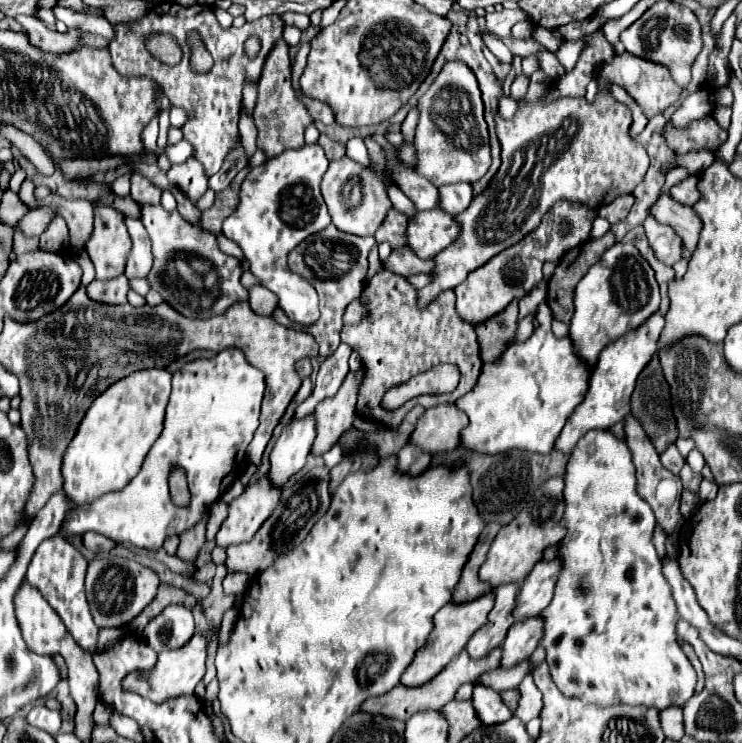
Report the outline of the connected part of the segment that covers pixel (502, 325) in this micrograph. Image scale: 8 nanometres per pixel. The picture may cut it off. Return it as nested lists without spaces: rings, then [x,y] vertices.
[[[513,300],[513,304],[509,304],[497,316],[487,318],[485,322],[473,326],[483,362],[495,362],[513,344],[517,322],[519,322],[519,306],[517,300]]]

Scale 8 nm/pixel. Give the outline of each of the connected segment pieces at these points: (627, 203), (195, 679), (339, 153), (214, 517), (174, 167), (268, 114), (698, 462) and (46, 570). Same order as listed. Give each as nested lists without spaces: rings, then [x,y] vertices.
[[[625,194],[625,196],[615,198],[611,204],[601,206],[601,208],[599,208],[599,216],[607,218],[611,224],[615,224],[615,222],[623,220],[623,218],[629,214],[631,206],[633,206],[633,196],[631,196],[631,194]]]
[[[195,634],[183,648],[161,652],[159,660],[157,660],[157,668],[153,668],[151,674],[143,674],[143,672],[129,674],[125,678],[125,688],[129,688],[131,692],[139,692],[141,696],[145,696],[147,700],[153,700],[153,702],[177,698],[177,696],[183,696],[183,694],[193,694],[195,686],[205,676],[207,642],[209,642],[207,634]]]
[[[321,136],[321,138],[319,138],[319,144],[321,144],[321,148],[325,150],[325,154],[327,154],[329,160],[335,160],[335,158],[343,158],[343,156],[345,156],[345,146],[329,140],[327,136]]]
[[[217,500],[213,506],[211,506],[211,518],[209,518],[209,524],[207,524],[207,540],[213,540],[219,526],[223,524],[223,520],[227,518],[227,504],[223,500]]]
[[[195,158],[187,160],[185,164],[171,164],[169,182],[185,190],[191,202],[197,202],[197,198],[201,198],[201,194],[207,190],[207,176],[203,164]]]
[[[279,38],[273,44],[273,50],[269,52],[261,78],[259,78],[259,96],[253,110],[253,120],[259,130],[257,146],[265,152],[267,158],[279,156],[287,148],[301,148],[303,146],[303,130],[307,124],[313,122],[301,100],[295,96],[295,90],[291,86],[291,60],[287,54],[289,46],[283,38]]]
[[[691,450],[689,456],[687,456],[687,464],[693,468],[695,474],[701,474],[701,468],[705,466],[705,460],[703,460],[703,456],[701,456],[699,450]]]
[[[53,536],[49,540],[45,540],[33,554],[31,564],[27,568],[25,580],[35,586],[43,598],[49,602],[49,606],[59,614],[59,618],[63,620],[67,632],[73,636],[73,640],[89,654],[97,652],[97,634],[99,628],[95,626],[89,606],[87,606],[87,598],[85,598],[85,588],[83,588],[83,580],[85,580],[85,570],[87,570],[87,560],[83,558],[83,554],[69,544],[67,540],[61,540],[61,536]]]

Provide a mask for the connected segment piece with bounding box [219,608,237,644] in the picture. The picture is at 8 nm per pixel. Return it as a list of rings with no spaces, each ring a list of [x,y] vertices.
[[[229,608],[221,620],[221,638],[219,644],[225,644],[225,640],[229,640],[229,632],[233,630],[233,624],[237,620],[237,608]]]

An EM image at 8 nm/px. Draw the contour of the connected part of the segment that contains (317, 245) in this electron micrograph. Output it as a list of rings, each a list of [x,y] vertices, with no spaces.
[[[327,226],[323,232],[309,236],[293,252],[289,252],[289,268],[293,268],[293,272],[309,280],[315,286],[321,300],[321,318],[317,320],[317,324],[309,326],[307,332],[317,340],[319,354],[323,358],[331,356],[341,344],[339,332],[343,328],[343,312],[353,300],[361,296],[361,288],[367,276],[367,254],[373,246],[373,236],[353,236],[347,232],[339,232],[333,226]]]

